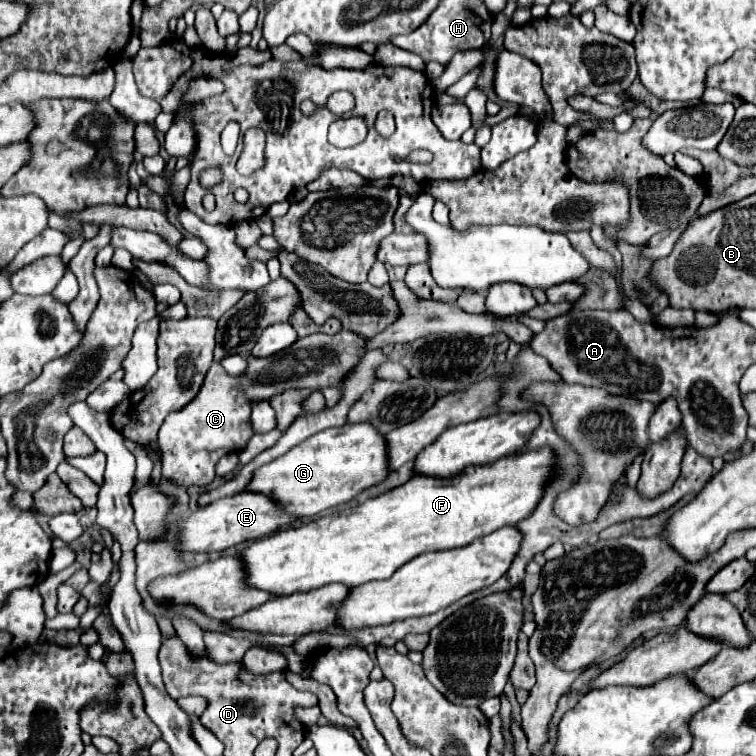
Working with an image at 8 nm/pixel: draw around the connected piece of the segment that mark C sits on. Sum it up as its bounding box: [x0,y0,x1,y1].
[159,330,365,486]

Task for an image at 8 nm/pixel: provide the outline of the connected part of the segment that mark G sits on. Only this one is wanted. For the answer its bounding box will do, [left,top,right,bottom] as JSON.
[247,422,391,518]

